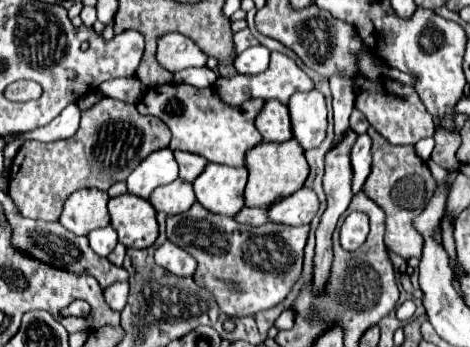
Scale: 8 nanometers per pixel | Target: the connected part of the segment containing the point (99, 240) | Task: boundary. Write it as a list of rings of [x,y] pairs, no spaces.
[[[111,226],[97,228],[95,232],[89,232],[87,238],[89,238],[89,244],[91,244],[93,252],[97,252],[99,256],[109,256],[109,252],[117,244],[117,232]]]

